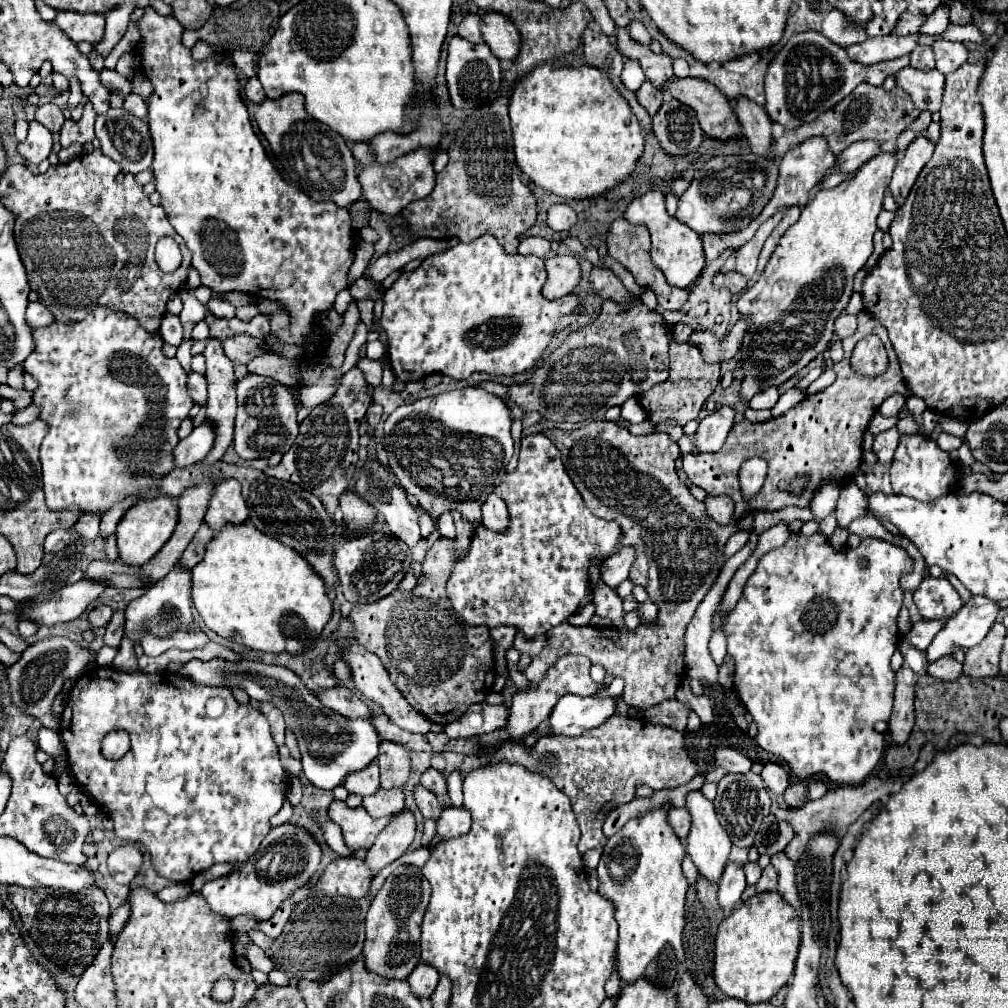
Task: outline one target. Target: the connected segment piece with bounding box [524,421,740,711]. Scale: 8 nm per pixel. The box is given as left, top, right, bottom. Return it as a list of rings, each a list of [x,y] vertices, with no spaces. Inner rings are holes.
[[[594,421],[576,431],[562,431],[562,429],[546,429],[544,435],[560,449],[562,463],[574,481],[576,489],[580,491],[582,499],[586,501],[588,509],[602,519],[620,523],[624,537],[624,545],[636,545],[638,557],[634,567],[630,569],[630,581],[644,585],[650,593],[650,599],[658,605],[658,617],[650,625],[638,625],[635,631],[610,631],[604,633],[596,627],[572,627],[568,621],[550,629],[548,645],[542,649],[540,655],[532,659],[532,663],[524,669],[524,675],[530,683],[540,683],[548,669],[558,661],[562,655],[586,655],[594,665],[602,665],[606,673],[616,679],[624,679],[624,701],[634,709],[648,709],[654,707],[670,697],[674,697],[680,681],[684,679],[684,629],[690,623],[698,603],[704,599],[708,589],[718,577],[718,571],[724,563],[724,543],[728,537],[738,529],[738,525],[716,525],[704,511],[704,503],[694,499],[686,485],[676,475],[674,463],[680,455],[678,443],[670,439],[668,433],[662,435],[632,435],[628,429],[614,425],[612,421]]]

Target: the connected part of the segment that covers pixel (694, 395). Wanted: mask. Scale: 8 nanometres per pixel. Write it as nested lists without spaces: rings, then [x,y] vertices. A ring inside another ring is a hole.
[[[668,325],[668,339],[670,339],[670,377],[658,385],[654,385],[650,391],[640,395],[640,405],[646,413],[646,417],[652,423],[664,423],[666,419],[674,419],[678,425],[686,425],[690,419],[698,417],[700,407],[706,403],[710,393],[720,383],[720,363],[706,363],[702,361],[702,353],[696,345],[690,343],[678,343],[674,339],[674,327]]]

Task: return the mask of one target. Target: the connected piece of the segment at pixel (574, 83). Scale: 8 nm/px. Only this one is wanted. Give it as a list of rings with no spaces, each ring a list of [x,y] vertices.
[[[590,65],[534,67],[528,75],[524,75],[516,83],[508,109],[510,109],[512,139],[518,167],[536,185],[568,199],[596,197],[612,189],[618,181],[622,181],[628,173],[632,173],[644,149],[642,127],[636,115],[632,113],[630,105],[616,91],[610,77],[604,71]]]

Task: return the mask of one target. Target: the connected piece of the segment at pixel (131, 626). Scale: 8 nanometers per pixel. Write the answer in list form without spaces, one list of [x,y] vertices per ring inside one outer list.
[[[182,563],[174,565],[174,569],[154,585],[146,589],[146,593],[128,603],[124,611],[124,637],[128,637],[134,645],[142,641],[146,633],[154,637],[172,637],[182,625],[192,625],[192,607],[190,607],[190,571],[184,569]]]

